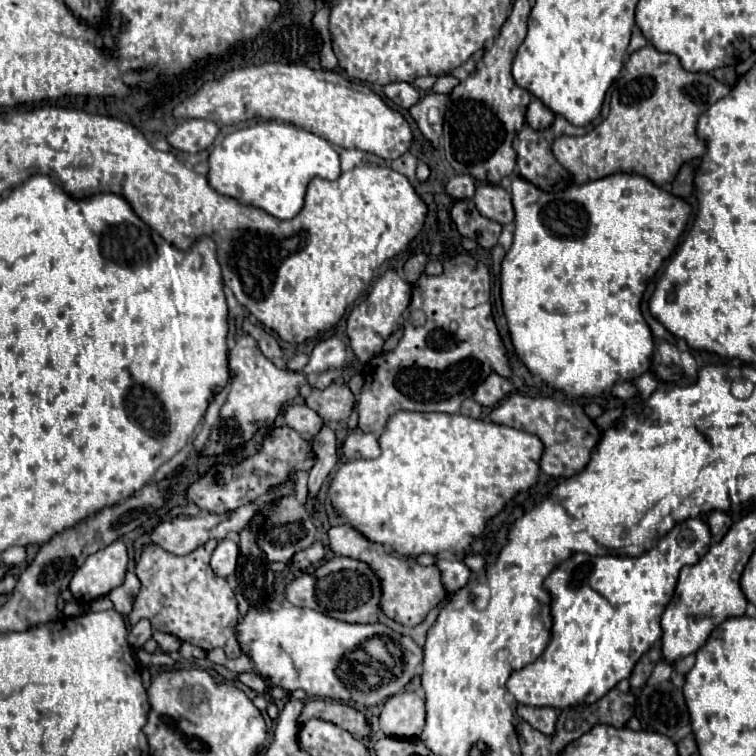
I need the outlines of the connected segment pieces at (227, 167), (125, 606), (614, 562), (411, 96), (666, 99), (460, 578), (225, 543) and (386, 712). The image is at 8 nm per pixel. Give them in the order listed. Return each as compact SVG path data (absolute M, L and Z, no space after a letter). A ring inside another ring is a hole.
M278 120L272 122L262 122L256 126L248 126L242 130L236 130L228 134L220 144L214 144L208 156L208 184L226 196L232 196L240 200L242 204L250 204L256 208L266 210L268 214L280 218L280 220L290 220L294 218L304 204L304 194L306 186L312 178L320 176L326 180L336 180L340 176L340 158L338 152L320 136L294 126L294 124L284 124Z
M126 572L124 582L108 594L108 598L114 602L114 610L122 616L128 616L138 590L140 590L140 580L136 578L134 572Z
M690 518L676 526L668 536L664 536L656 548L644 552L638 558L590 558L586 554L576 554L564 566L556 568L546 582L546 588L552 594L552 640L538 660L510 674L506 682L508 692L512 692L520 704L550 708L592 704L606 696L620 680L632 674L632 668L640 660L640 656L648 652L650 646L662 636L660 616L664 612L664 606L672 600L678 574L686 564L696 564L700 556L708 552L710 540L712 534L706 522L702 522L700 518ZM598 590L606 590L606 596L602 596Z
M396 82L396 84L388 84L384 88L384 94L386 98L390 98L394 104L402 106L402 108L410 108L418 102L418 92L412 84L406 84L406 82Z
M644 46L636 50L626 66L624 74L612 90L610 114L602 124L584 136L560 136L552 142L554 158L568 170L574 184L584 184L608 174L640 174L656 186L670 184L678 174L680 166L692 158L700 158L706 152L706 144L696 136L696 122L702 112L706 112L714 102L724 98L730 92L730 86L714 80L706 72L686 72L678 58L672 54L662 54L654 46Z
M436 558L436 566L442 572L442 584L448 592L456 592L470 582L470 570L460 560Z
M224 538L214 550L210 566L218 576L226 578L236 570L236 560L238 560L238 544L230 538Z
M400 692L380 710L380 728L390 738L418 738L424 730L424 698L418 692Z

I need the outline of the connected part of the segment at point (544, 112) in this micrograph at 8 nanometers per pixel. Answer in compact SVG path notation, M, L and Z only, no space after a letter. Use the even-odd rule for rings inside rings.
M534 98L528 104L528 110L526 110L526 122L534 130L544 130L544 128L548 128L554 122L554 114L540 100Z

